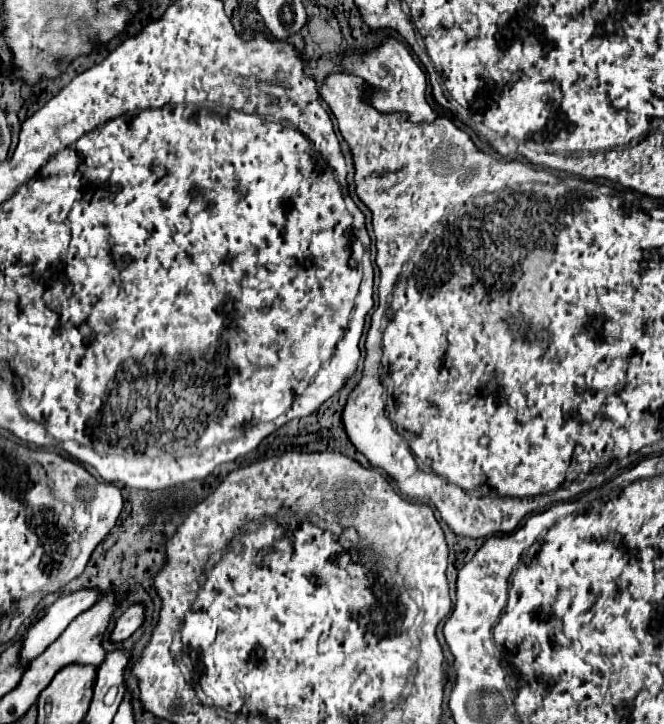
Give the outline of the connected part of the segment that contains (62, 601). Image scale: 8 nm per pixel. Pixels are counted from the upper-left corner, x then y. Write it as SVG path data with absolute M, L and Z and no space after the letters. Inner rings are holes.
M97 589L75 591L75 593L59 597L45 611L45 615L29 627L29 631L21 643L19 663L25 665L25 663L33 661L37 655L41 655L69 627L69 623L77 615L87 611L95 601L97 601Z

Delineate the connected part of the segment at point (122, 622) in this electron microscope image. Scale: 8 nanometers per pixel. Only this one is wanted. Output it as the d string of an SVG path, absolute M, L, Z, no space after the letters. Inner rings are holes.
M131 605L129 609L125 609L119 615L117 625L109 635L109 641L113 641L113 643L125 641L141 623L143 623L143 605Z

